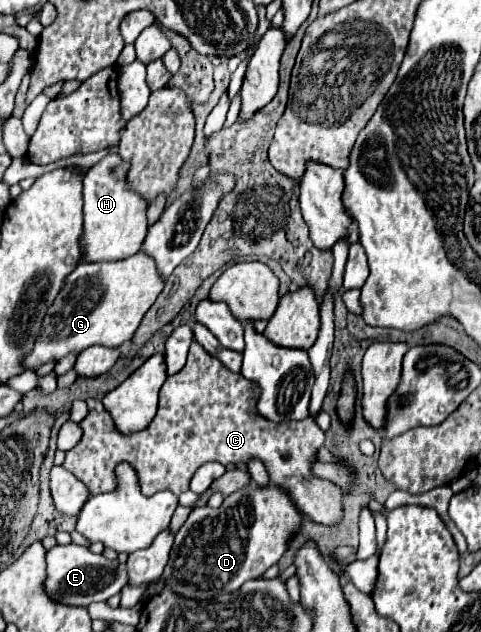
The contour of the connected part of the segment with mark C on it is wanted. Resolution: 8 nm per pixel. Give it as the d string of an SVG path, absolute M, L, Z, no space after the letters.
M191 343L185 367L179 373L169 375L165 379L165 383L159 391L157 415L143 431L133 433L133 435L123 435L123 433L115 431L113 419L109 417L109 411L103 407L103 403L99 399L87 399L89 413L81 421L83 437L73 449L69 449L65 453L63 469L73 473L89 489L91 495L97 495L97 493L115 489L113 469L117 463L127 461L137 469L137 473L141 477L141 487L145 489L145 495L155 495L159 491L171 491L175 495L181 495L189 489L189 483L191 483L191 477L195 475L195 471L207 461L219 461L223 465L229 465L229 463L247 463L251 459L259 459L259 461L263 461L265 469L269 473L271 485L285 489L289 493L289 497L293 499L293 503L307 517L311 517L313 521L323 523L323 525L337 523L343 513L341 511L341 491L331 481L317 479L309 471L311 463L315 461L315 451L325 441L323 431L317 427L317 423L311 417L307 417L303 421L281 421L281 423L261 417L257 413L259 395L261 395L261 387L255 381L241 377L241 373L229 371L217 357L207 353L199 343Z

